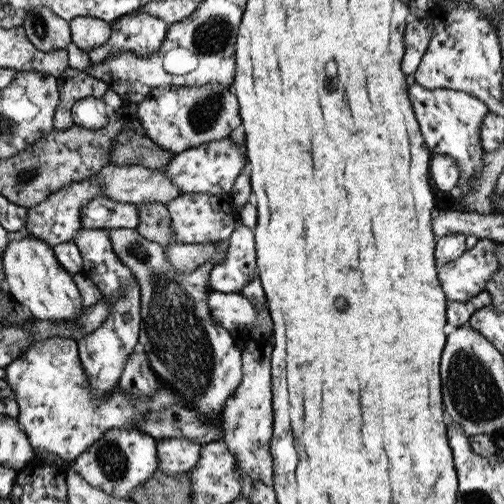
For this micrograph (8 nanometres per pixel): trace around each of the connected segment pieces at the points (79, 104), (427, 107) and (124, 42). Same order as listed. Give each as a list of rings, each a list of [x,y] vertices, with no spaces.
[[[96,97],[77,100],[71,111],[73,122],[90,130],[104,128],[109,123],[109,108],[102,99]]]
[[[418,83],[410,84],[409,99],[426,146],[432,154],[449,154],[460,167],[460,180],[450,197],[461,199],[467,195],[472,181],[475,181],[485,165],[485,150],[480,140],[480,127],[484,115],[489,111],[485,102],[467,92],[452,89],[428,90]]]
[[[148,12],[124,14],[111,22],[111,34],[106,44],[88,52],[92,63],[102,63],[109,56],[129,50],[136,57],[150,57],[165,39],[169,24]]]

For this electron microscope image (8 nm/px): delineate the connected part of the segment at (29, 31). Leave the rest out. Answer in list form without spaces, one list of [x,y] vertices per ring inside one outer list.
[[[45,6],[33,8],[23,19],[22,27],[31,44],[42,52],[63,50],[71,42],[69,22]]]

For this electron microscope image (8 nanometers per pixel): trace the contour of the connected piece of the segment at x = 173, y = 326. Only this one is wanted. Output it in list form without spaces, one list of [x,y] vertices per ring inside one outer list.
[[[117,228],[117,229],[107,229],[108,236],[110,237],[110,242],[112,243],[112,248],[114,252],[117,253],[117,258],[122,261],[122,265],[125,266],[126,269],[132,271],[132,275],[138,279],[138,285],[140,285],[140,293],[141,296],[141,304],[140,304],[140,316],[142,319],[142,324],[140,328],[140,334],[138,334],[138,343],[143,346],[146,354],[148,354],[148,360],[150,360],[150,368],[158,374],[158,378],[162,380],[162,384],[164,386],[168,386],[174,390],[174,393],[182,399],[185,406],[188,410],[196,411],[204,416],[204,419],[209,418],[209,420],[215,420],[215,418],[220,418],[221,423],[221,415],[223,414],[224,404],[228,401],[228,398],[232,396],[234,390],[238,388],[238,385],[241,383],[243,372],[241,369],[241,351],[236,347],[236,341],[234,337],[224,329],[224,327],[220,327],[216,325],[216,321],[212,318],[210,314],[210,309],[208,309],[208,296],[210,296],[210,285],[208,285],[208,280],[210,280],[210,272],[212,272],[212,268],[214,268],[214,260],[212,262],[206,262],[206,264],[202,264],[199,268],[196,268],[196,271],[190,273],[190,275],[178,275],[178,271],[174,269],[174,266],[168,263],[168,259],[166,259],[165,248],[160,246],[158,242],[152,242],[147,238],[144,238],[135,228]]]

